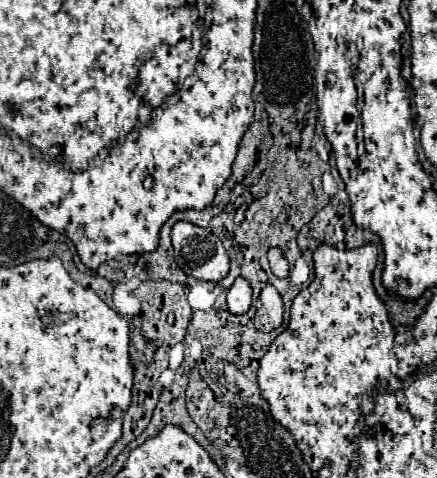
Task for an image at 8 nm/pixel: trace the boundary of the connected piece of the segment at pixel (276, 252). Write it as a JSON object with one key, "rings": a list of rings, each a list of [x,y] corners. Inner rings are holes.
{"rings":[[[270,248],[268,250],[268,262],[270,262],[270,268],[272,268],[274,276],[278,276],[278,278],[286,278],[288,276],[290,266],[288,266],[288,260],[284,258],[280,248]]]}

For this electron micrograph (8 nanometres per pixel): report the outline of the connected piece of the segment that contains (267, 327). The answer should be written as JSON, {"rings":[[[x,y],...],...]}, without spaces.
{"rings":[[[266,284],[258,298],[254,326],[260,332],[272,332],[282,324],[282,314],[284,314],[284,306],[282,306],[282,298],[280,298],[278,290],[274,286]]]}

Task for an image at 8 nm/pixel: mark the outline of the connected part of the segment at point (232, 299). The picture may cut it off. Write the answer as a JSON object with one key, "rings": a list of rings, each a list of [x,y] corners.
{"rings":[[[236,278],[232,288],[228,290],[228,310],[232,314],[244,314],[250,308],[252,302],[252,290],[250,284],[244,278]]]}

